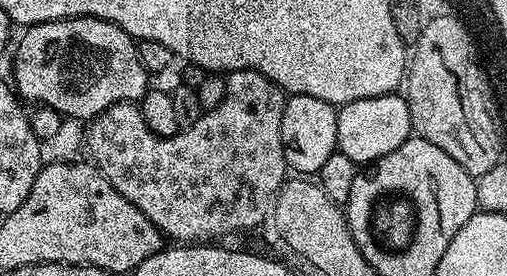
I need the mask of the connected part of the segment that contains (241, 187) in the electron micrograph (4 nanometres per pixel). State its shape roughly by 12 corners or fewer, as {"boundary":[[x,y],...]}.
{"boundary":[[285,92],[228,95],[154,134],[136,103],[86,127],[94,166],[176,245],[271,216]]}

